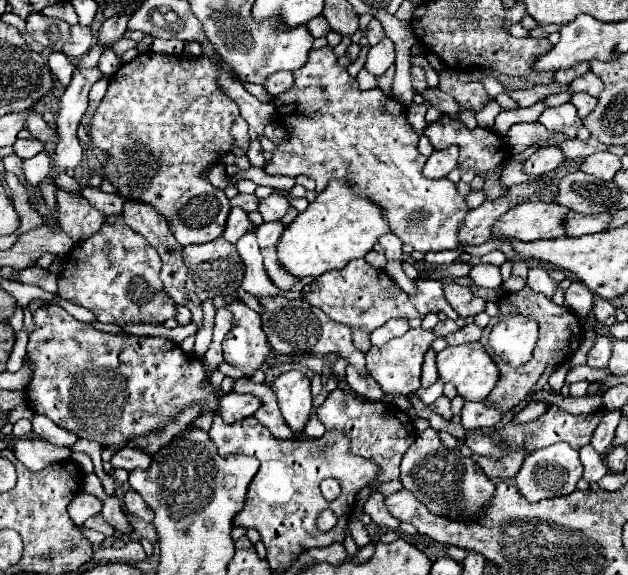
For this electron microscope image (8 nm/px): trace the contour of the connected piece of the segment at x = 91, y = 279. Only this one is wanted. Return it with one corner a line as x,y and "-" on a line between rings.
109,216
101,230
95,232
91,238
77,242
75,248
65,258
65,270
59,276
59,296
67,302
73,302
77,306
83,306
95,314
99,322
109,322
117,326
125,324
163,324
169,318
177,316
177,304
175,300
163,290
161,278
161,258
153,246
145,238
141,238
137,232
133,232
121,216

